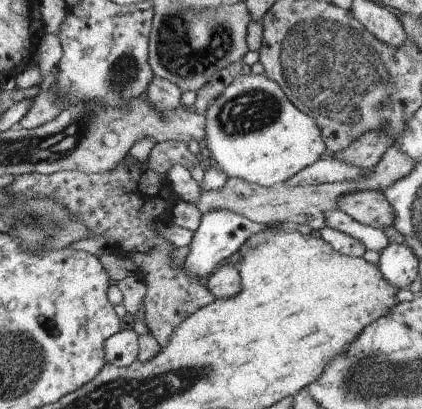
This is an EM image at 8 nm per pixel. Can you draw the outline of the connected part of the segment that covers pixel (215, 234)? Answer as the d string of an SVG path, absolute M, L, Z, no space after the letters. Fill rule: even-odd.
M213 209L209 213L205 213L201 216L201 222L199 228L193 235L193 241L189 246L189 253L185 257L184 267L189 271L189 275L195 275L201 279L205 279L211 272L217 268L217 265L236 253L238 249L241 249L241 245L255 233L265 230L267 227L259 225L239 215L239 213L233 213L229 209Z

